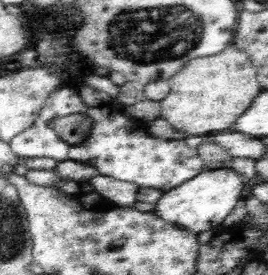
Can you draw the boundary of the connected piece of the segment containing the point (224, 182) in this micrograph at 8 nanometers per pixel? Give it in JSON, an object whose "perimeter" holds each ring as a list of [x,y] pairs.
{"perimeter":[[[232,168],[204,169],[190,181],[185,181],[182,185],[163,192],[154,202],[156,208],[152,214],[166,224],[172,224],[176,228],[197,233],[197,235],[208,230],[216,230],[222,226],[224,219],[230,215],[236,203],[240,201],[247,181],[244,176],[236,173]]]}

